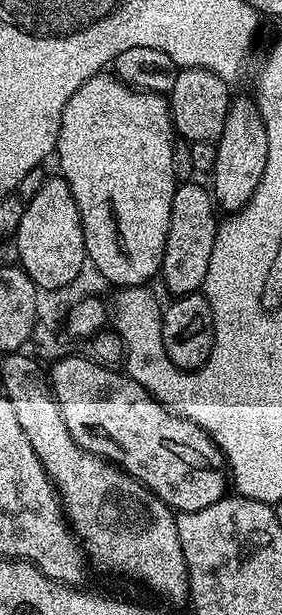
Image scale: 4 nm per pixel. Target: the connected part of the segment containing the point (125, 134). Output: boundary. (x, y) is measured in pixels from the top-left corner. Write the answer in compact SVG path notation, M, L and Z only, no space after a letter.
M109 72L97 73L92 79L88 79L68 99L64 107L64 115L60 119L60 131L58 132L58 144L56 146L56 158L60 175L68 183L72 195L76 199L76 207L80 211L82 230L84 231L84 243L86 244L86 256L100 269L111 286L145 286L149 277L157 278L162 267L162 256L166 250L166 236L168 235L168 223L172 215L172 195L176 188L176 178L172 171L172 147L176 140L174 121L170 118L170 102L161 93L146 93L143 89L133 89L119 81Z

